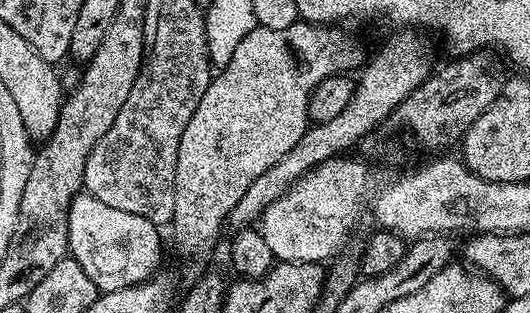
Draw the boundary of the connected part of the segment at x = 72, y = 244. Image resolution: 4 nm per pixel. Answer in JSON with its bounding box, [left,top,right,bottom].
[69,192,161,293]

